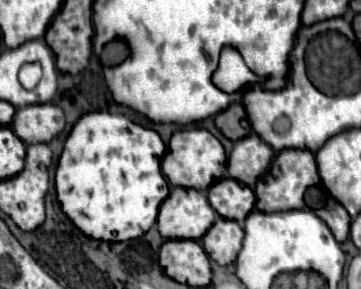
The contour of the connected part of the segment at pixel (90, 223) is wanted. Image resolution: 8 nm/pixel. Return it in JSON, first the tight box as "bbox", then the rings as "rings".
{"bbox":[55,111,169,241],"rings":[[[95,111],[83,115],[71,129],[55,173],[57,199],[63,213],[87,235],[99,241],[127,241],[145,235],[157,219],[161,201],[169,195],[169,183],[161,173],[165,143],[157,131],[133,123],[125,115]]]}

